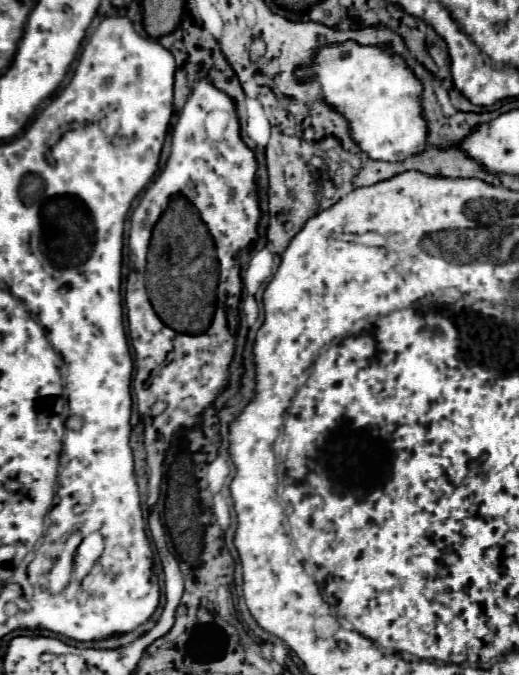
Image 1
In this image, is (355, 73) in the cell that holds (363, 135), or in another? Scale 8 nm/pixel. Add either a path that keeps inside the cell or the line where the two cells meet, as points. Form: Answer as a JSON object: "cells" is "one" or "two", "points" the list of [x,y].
{"cells":"one","points":[[367,105]]}

